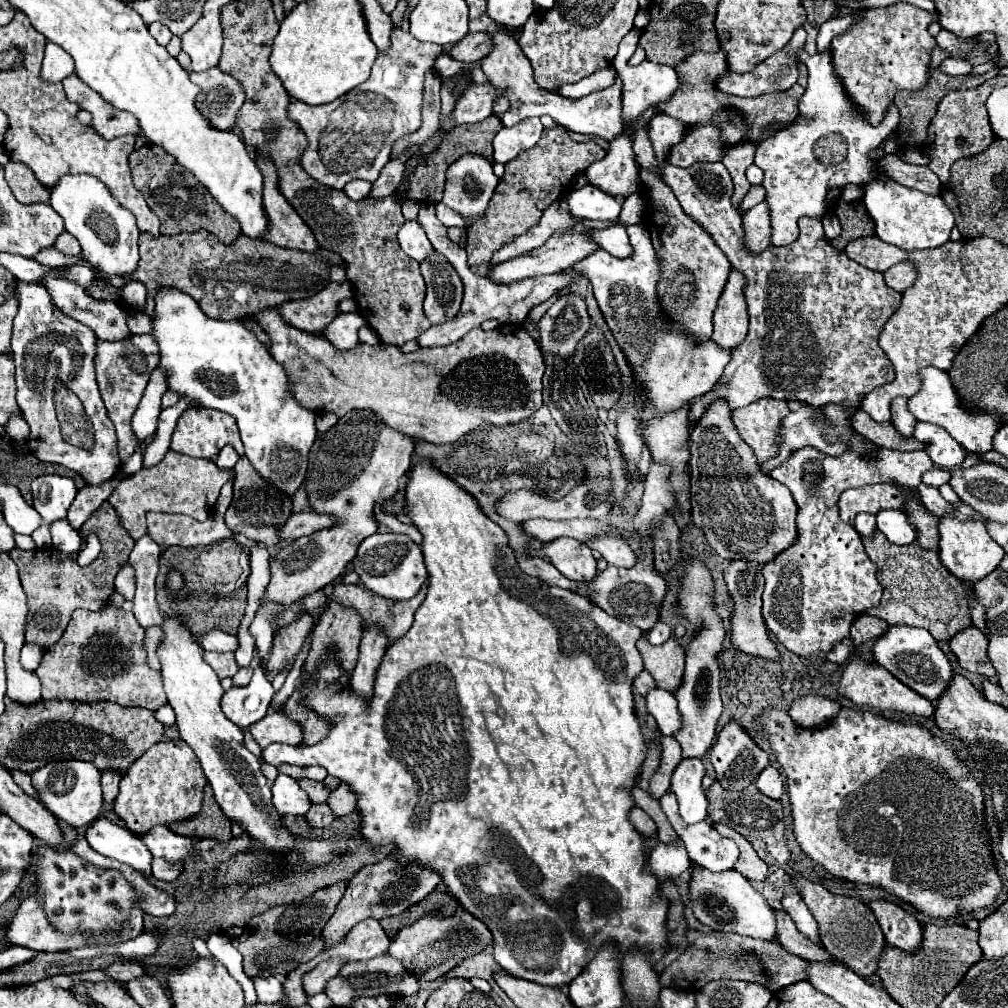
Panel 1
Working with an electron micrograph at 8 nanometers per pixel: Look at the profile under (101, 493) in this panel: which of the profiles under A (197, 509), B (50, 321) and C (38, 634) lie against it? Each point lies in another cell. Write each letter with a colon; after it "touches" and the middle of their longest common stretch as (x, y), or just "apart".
A: touches (112, 490)
B: touches (103, 484)
C: touches (92, 514)

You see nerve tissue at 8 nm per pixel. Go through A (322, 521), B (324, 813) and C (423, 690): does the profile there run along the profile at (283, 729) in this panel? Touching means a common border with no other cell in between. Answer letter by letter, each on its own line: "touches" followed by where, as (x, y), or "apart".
A: apart
B: apart
C: touches (282, 743)

